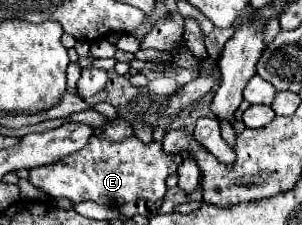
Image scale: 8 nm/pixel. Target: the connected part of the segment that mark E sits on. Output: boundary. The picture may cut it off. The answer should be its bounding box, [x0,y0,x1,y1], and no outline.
[29,134,181,206]

